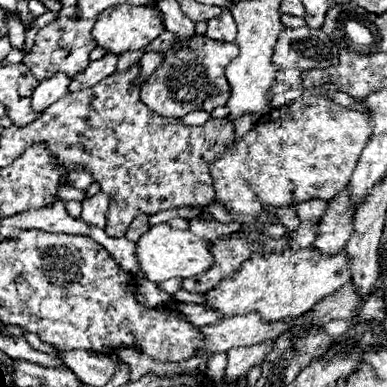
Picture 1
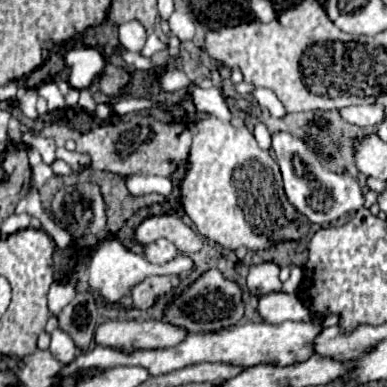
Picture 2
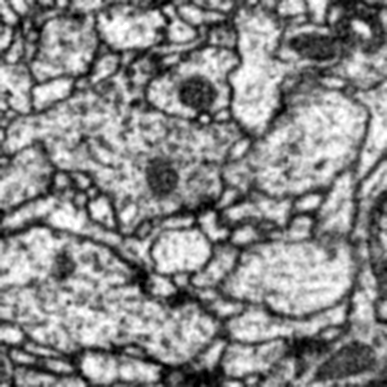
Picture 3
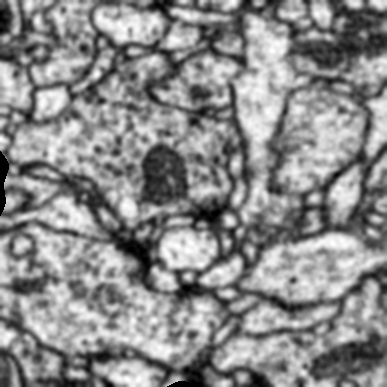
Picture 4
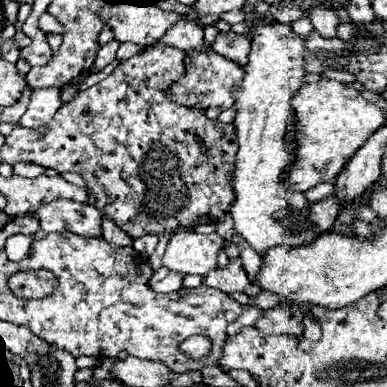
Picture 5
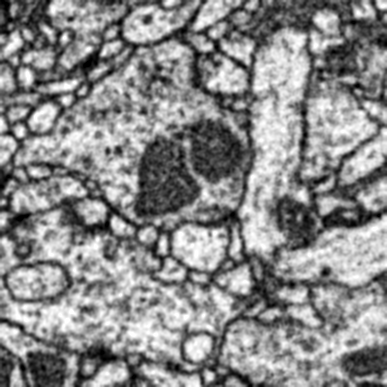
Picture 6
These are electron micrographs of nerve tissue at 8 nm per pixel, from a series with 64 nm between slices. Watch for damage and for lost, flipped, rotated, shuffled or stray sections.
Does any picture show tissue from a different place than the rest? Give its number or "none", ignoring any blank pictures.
2

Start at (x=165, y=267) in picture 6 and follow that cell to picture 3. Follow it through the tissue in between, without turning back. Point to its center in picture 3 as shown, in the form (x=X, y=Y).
(x=162, y=285)

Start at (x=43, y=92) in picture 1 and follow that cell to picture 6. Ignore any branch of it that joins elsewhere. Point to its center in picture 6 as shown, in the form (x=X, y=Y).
(x=42, y=120)

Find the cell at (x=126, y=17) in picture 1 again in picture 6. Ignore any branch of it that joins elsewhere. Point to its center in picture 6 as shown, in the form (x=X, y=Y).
(x=148, y=24)

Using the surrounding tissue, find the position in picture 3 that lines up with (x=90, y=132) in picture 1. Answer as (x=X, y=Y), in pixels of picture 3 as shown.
(x=91, y=128)

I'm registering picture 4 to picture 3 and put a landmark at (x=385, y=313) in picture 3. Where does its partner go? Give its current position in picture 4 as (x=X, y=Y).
(x=382, y=311)

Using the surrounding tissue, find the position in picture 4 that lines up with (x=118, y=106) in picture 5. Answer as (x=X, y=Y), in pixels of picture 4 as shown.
(x=122, y=107)

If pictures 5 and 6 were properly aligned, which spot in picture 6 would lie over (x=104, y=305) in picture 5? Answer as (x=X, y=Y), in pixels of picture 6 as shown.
(x=106, y=302)

